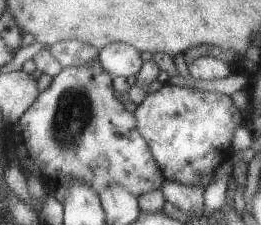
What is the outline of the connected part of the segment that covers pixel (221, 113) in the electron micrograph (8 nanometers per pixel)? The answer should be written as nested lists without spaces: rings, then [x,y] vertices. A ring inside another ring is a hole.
[[[165,83],[162,88],[147,93],[134,111],[139,134],[147,141],[165,179],[179,182],[183,186],[197,186],[205,190],[215,174],[216,167],[225,161],[225,151],[231,147],[235,129],[241,126],[243,116],[235,106],[231,96],[215,91],[202,91],[197,88],[181,87]]]

